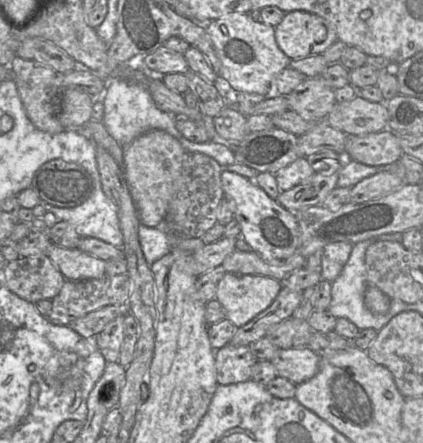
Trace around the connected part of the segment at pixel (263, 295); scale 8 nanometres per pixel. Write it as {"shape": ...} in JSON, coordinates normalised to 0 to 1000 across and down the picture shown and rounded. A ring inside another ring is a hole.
{"shape":[[[534,616],[515,639],[511,677],[530,693],[534,720],[567,740],[641,688],[667,646],[631,623]]]}

